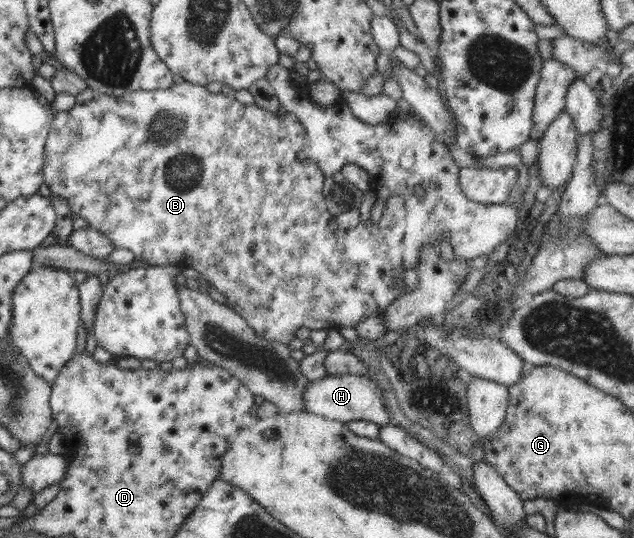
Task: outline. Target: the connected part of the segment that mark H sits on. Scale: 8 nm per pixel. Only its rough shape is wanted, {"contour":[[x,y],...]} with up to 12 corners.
{"contour":[[327,374],[304,388],[305,412],[389,424],[367,375]]}

